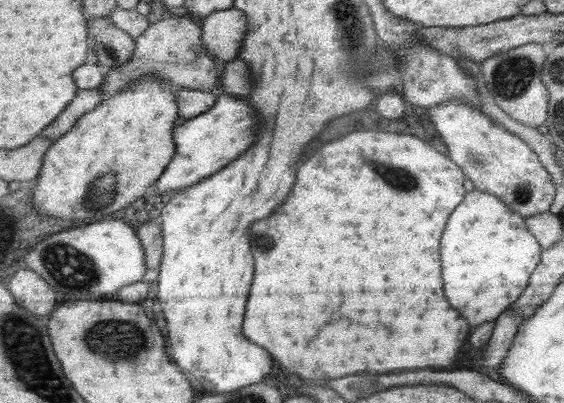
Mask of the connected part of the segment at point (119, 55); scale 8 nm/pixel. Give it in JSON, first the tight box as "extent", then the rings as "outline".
{"extent":[89,16,135,75],"outline":[[[108,16],[90,18],[89,40],[95,48],[97,65],[104,75],[115,64],[128,62],[135,51],[135,39],[118,28]]]}

